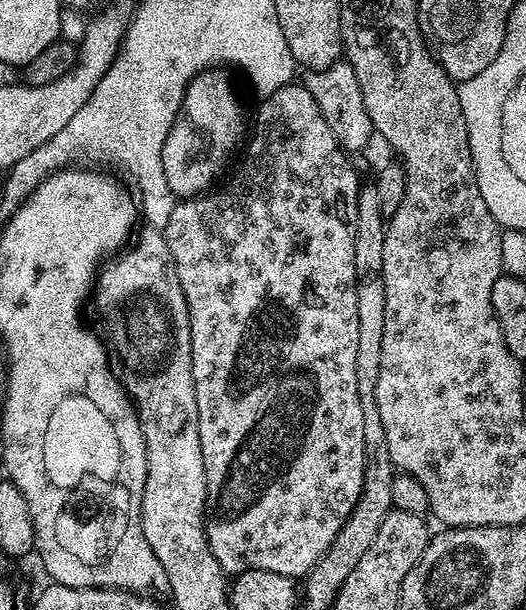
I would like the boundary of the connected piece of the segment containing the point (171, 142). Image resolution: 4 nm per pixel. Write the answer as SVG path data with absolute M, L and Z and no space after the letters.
M219 67L204 69L187 84L179 117L165 139L165 177L176 198L198 197L208 192L220 180L219 172L226 167L227 156L238 147L239 140L240 145L244 140L243 109L231 90L230 79L223 73L226 72Z

